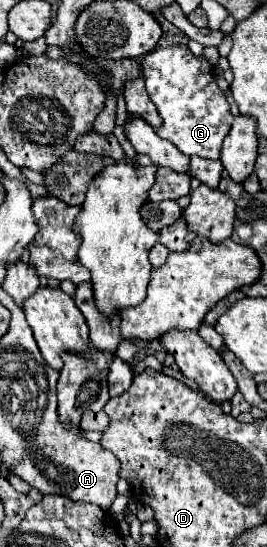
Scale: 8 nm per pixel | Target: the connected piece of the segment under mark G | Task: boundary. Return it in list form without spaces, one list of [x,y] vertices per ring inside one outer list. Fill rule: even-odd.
[[[173,46],[147,54],[141,62],[141,70],[151,102],[157,106],[163,120],[163,124],[155,128],[155,134],[169,140],[185,156],[219,160],[221,144],[231,130],[233,116],[225,94],[215,84],[211,64],[203,56],[191,54],[187,46]]]

